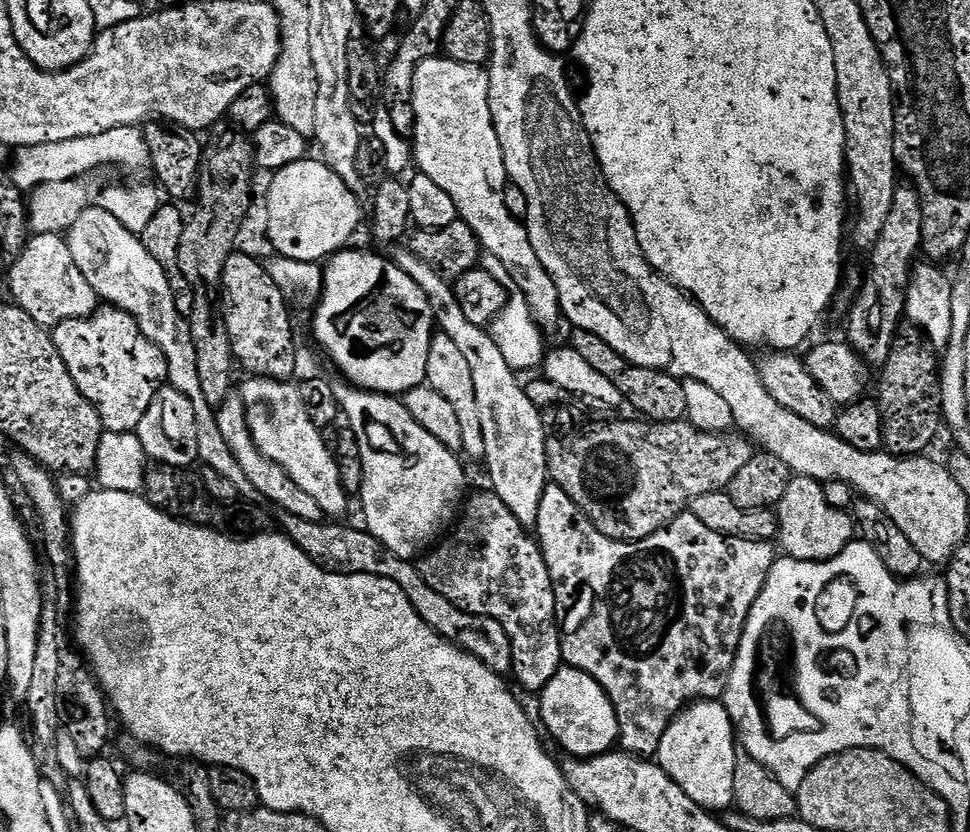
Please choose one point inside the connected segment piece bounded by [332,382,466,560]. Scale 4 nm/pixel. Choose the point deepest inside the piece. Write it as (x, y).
(412, 483)

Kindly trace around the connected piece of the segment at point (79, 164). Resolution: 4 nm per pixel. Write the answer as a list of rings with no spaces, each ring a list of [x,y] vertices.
[[[135,127],[115,128],[106,134],[98,134],[70,142],[50,142],[33,148],[22,148],[15,153],[16,161],[10,164],[14,183],[21,186],[35,186],[55,180],[75,180],[87,177],[87,172],[104,168],[107,164],[133,164],[145,167],[148,164],[148,147],[143,135]]]

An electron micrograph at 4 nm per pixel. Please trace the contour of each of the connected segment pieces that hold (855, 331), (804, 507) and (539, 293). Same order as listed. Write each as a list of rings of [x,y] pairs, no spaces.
[[[911,186],[897,187],[894,206],[890,206],[886,226],[870,253],[872,269],[863,277],[858,289],[860,297],[848,316],[847,343],[852,345],[852,349],[869,366],[884,365],[890,354],[892,343],[896,340],[896,332],[905,319],[904,307],[912,269],[921,255],[923,242],[920,195]]]
[[[793,475],[790,486],[786,486],[786,494],[782,494],[778,505],[778,519],[780,521],[779,547],[784,556],[793,556],[796,560],[834,558],[842,554],[842,550],[846,550],[848,544],[853,543],[858,532],[855,519],[845,509],[835,508],[830,506],[830,502],[826,502],[824,484],[805,476]]]
[[[447,58],[423,60],[414,74],[412,105],[416,126],[410,137],[410,143],[415,167],[420,167],[417,168],[419,175],[430,178],[430,182],[442,186],[442,190],[446,190],[446,194],[454,198],[457,217],[470,226],[470,230],[480,240],[481,249],[497,257],[503,266],[506,266],[511,282],[516,283],[518,290],[516,292],[522,297],[523,303],[528,304],[533,318],[540,327],[549,330],[556,323],[561,323],[558,290],[550,274],[546,274],[546,266],[538,262],[534,246],[530,246],[527,227],[519,219],[511,216],[506,208],[506,202],[503,201],[504,188],[510,181],[504,165],[502,146],[498,142],[498,134],[494,130],[490,114],[490,78],[487,67],[470,66]]]

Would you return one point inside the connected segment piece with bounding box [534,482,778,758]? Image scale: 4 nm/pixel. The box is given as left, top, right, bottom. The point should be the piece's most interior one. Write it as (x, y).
(658, 622)

